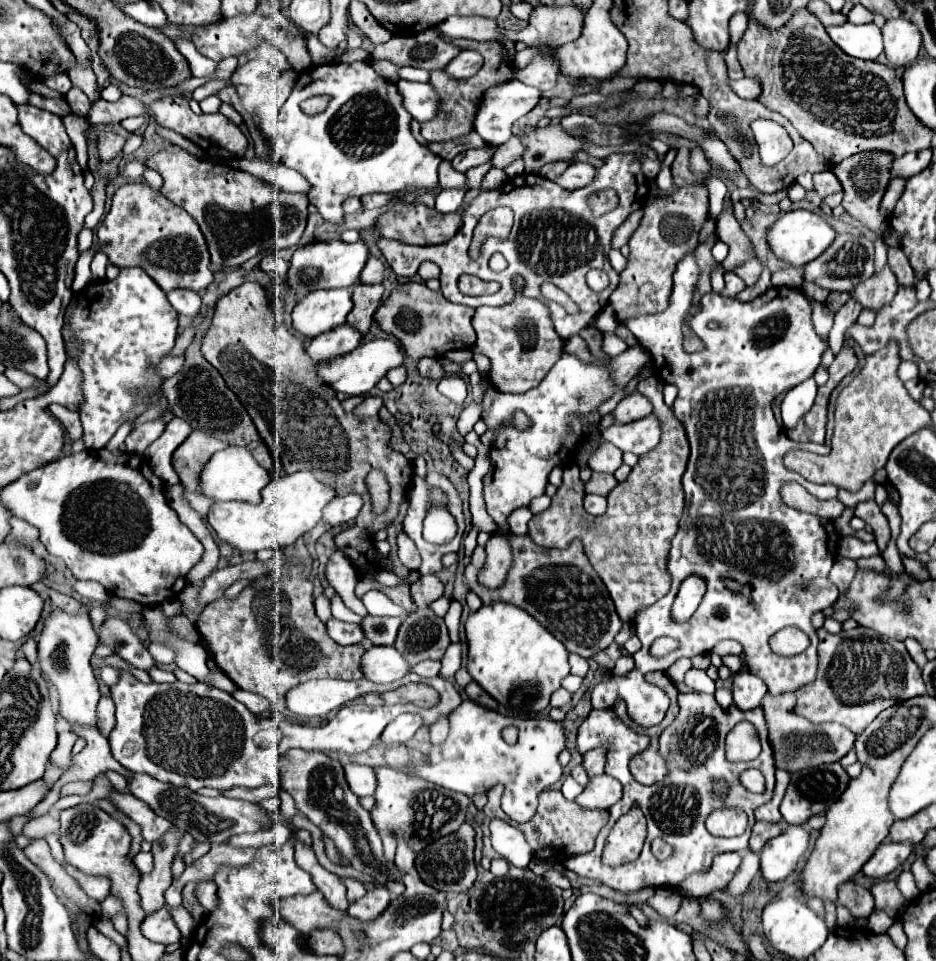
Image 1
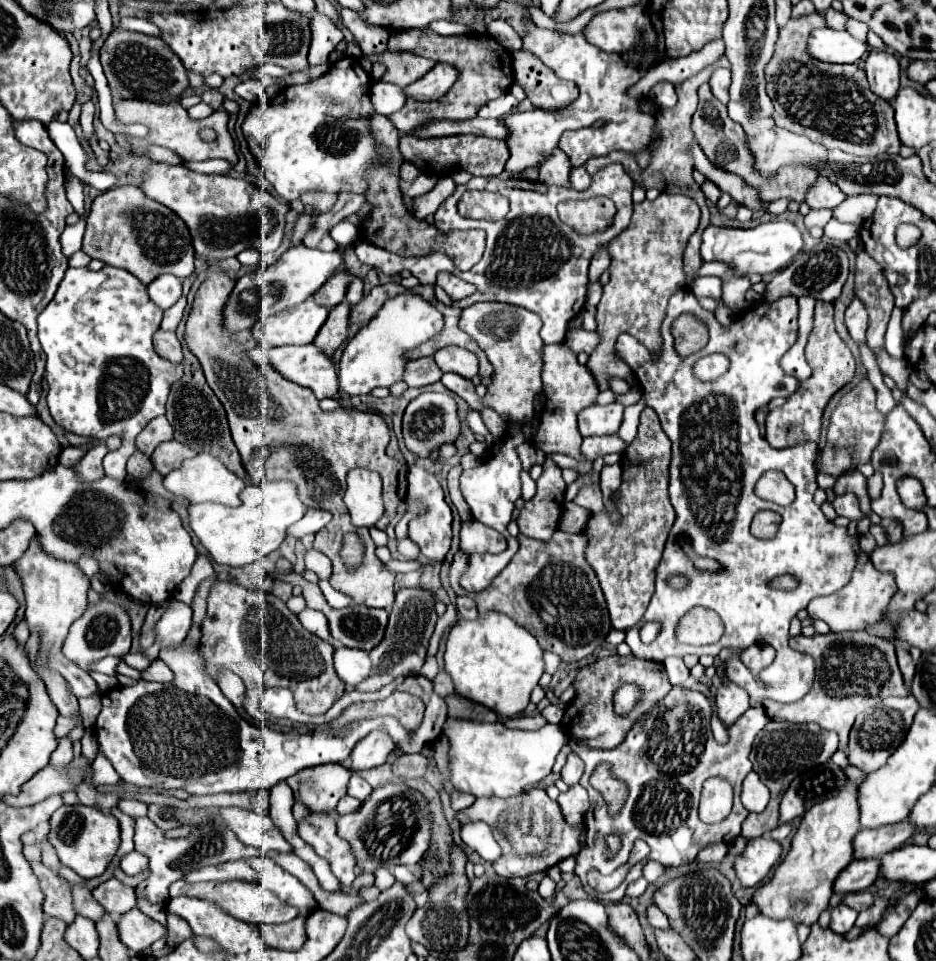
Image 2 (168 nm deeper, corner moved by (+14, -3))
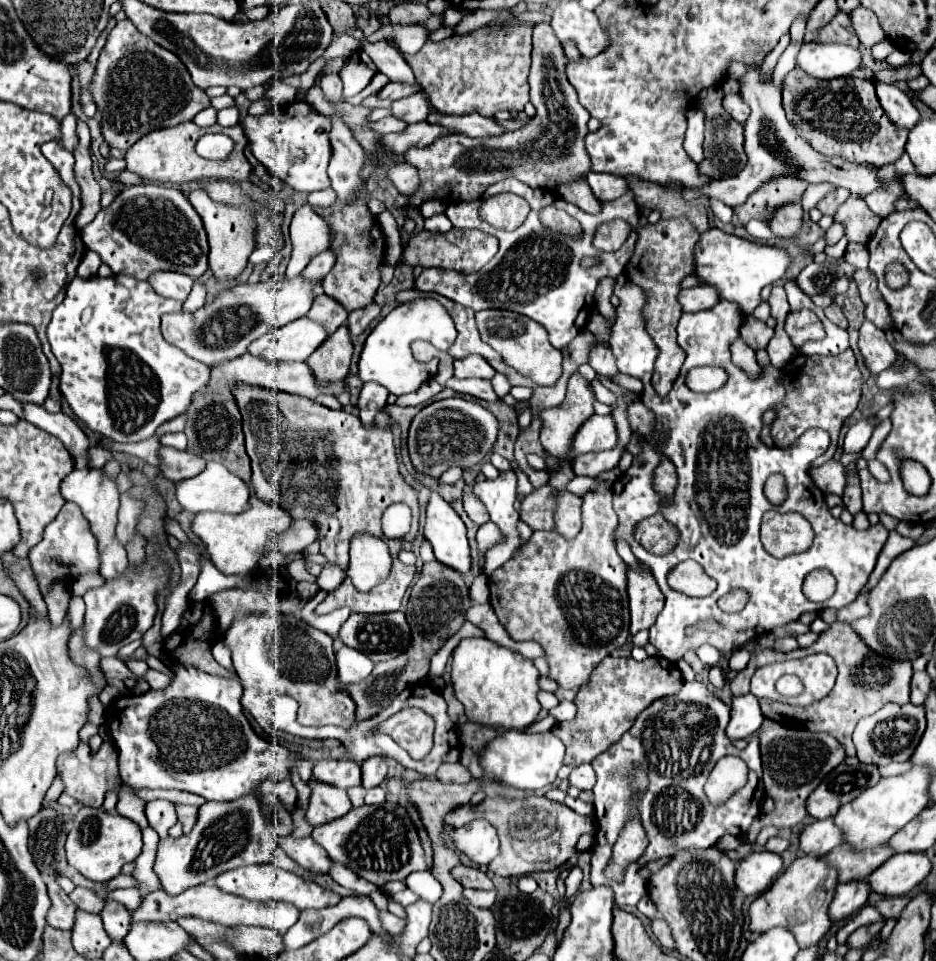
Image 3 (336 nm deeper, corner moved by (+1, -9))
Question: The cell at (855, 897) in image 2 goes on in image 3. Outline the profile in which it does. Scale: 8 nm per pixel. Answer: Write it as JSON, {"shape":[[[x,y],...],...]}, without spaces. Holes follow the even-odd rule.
{"shape":[[[882,897],[874,907],[884,919],[890,919],[890,917],[898,917],[906,907],[906,903],[908,903],[908,897]]]}

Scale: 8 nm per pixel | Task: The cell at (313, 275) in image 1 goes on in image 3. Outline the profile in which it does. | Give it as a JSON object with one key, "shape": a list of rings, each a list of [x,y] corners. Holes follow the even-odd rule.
{"shape":[[[296,275],[296,277],[282,277],[280,281],[260,281],[256,285],[244,283],[236,285],[228,291],[216,295],[214,303],[204,305],[196,313],[170,313],[162,317],[162,335],[170,345],[180,347],[192,359],[212,365],[218,361],[228,361],[240,357],[248,351],[248,345],[274,331],[290,321],[304,317],[314,301],[314,287],[316,281]]]}

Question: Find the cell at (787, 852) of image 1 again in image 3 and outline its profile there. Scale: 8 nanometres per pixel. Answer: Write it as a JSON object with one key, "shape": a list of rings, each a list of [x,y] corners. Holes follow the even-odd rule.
{"shape":[[[754,851],[736,867],[736,885],[744,895],[764,893],[782,873],[782,857],[772,851]]]}

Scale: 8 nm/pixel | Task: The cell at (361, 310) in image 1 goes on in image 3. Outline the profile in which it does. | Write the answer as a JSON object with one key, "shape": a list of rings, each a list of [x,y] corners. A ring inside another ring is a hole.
{"shape":[[[342,325],[308,357],[308,365],[314,369],[314,373],[318,373],[318,377],[322,377],[322,381],[338,381],[348,375],[350,357],[350,331],[346,325]]]}

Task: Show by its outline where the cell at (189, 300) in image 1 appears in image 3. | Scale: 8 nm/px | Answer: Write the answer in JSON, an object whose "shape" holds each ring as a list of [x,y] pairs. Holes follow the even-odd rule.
{"shape":[[[154,273],[154,277],[150,277],[148,283],[156,289],[158,295],[184,303],[192,291],[194,281],[192,277],[180,273]]]}

